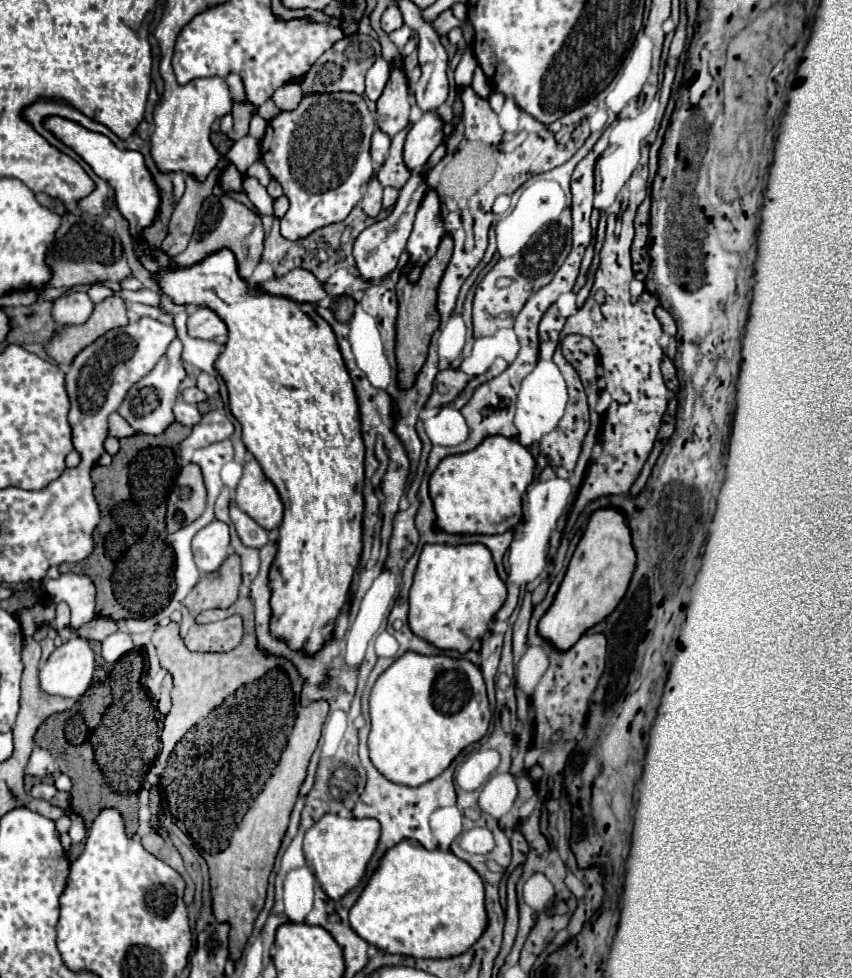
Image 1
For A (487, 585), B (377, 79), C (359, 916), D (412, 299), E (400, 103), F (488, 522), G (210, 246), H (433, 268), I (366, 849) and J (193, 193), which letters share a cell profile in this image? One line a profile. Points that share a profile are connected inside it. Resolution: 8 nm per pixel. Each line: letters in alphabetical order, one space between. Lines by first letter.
A
B
C
D H
E
F
G
I
J

